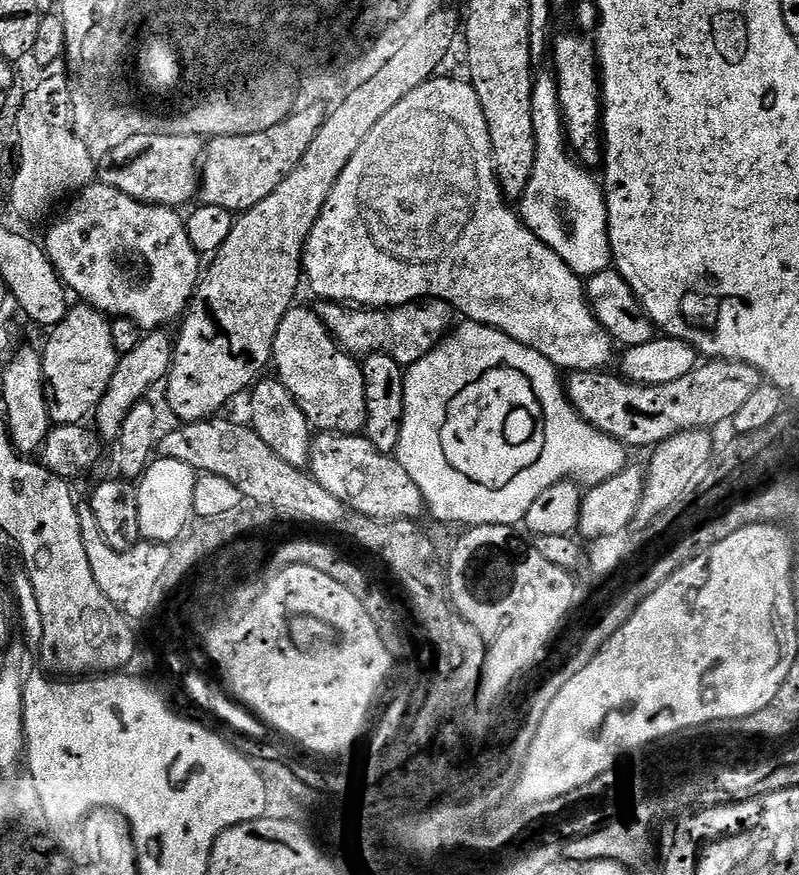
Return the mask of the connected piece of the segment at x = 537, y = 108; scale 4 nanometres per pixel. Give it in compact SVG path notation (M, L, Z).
M555 75L535 77L532 117L536 143L534 170L530 170L530 182L526 182L524 197L518 202L518 215L524 225L543 244L550 246L550 250L554 250L554 254L558 254L576 276L587 278L607 272L613 263L604 189L601 181L588 173L591 171L568 147Z

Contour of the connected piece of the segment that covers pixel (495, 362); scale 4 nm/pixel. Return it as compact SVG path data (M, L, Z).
M460 322L451 329L449 335L443 337L435 348L430 349L420 360L407 365L404 374L404 413L402 414L402 434L398 438L398 446L394 453L400 461L402 470L414 478L414 486L422 490L427 511L432 512L433 521L458 522L461 526L475 526L478 524L506 524L516 526L523 521L526 510L530 510L534 498L542 494L542 490L550 490L560 480L571 478L584 486L600 484L603 480L618 474L629 463L629 453L625 445L612 440L602 434L594 426L590 426L576 412L576 408L568 401L568 393L562 383L562 376L555 364L549 362L545 356L538 354L538 350L528 348L522 342L510 338L502 330L491 328L485 324Z

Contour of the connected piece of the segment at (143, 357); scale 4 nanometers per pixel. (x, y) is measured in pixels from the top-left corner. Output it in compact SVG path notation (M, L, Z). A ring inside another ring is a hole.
M152 330L147 334L141 335L138 346L134 347L130 353L121 355L116 361L114 378L110 378L110 386L106 394L96 405L94 413L95 431L99 433L104 442L116 442L119 438L119 431L126 419L127 412L134 407L144 397L149 394L148 387L165 379L168 369L172 366L172 349L174 347L173 337L164 330Z

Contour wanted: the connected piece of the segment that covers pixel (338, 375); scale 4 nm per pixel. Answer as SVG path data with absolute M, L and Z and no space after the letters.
M293 306L286 318L282 318L282 326L278 326L272 347L272 364L276 368L275 375L286 386L286 390L290 390L294 402L298 402L302 414L306 414L313 429L334 432L338 436L363 433L366 426L366 386L362 378L361 361L332 337L320 315L311 307Z

